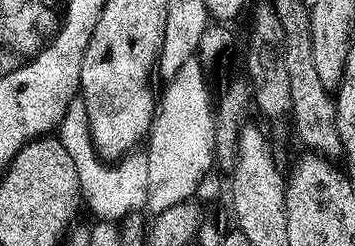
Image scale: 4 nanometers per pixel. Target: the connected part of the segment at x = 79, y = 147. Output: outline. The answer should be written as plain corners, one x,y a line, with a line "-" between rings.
80,101
70,104
66,116
56,128
56,137
68,149
80,177
82,203
98,221
119,221
133,211
142,211
148,201
148,165
142,153
131,153
113,165
99,159
90,140
90,122
86,116
86,106

